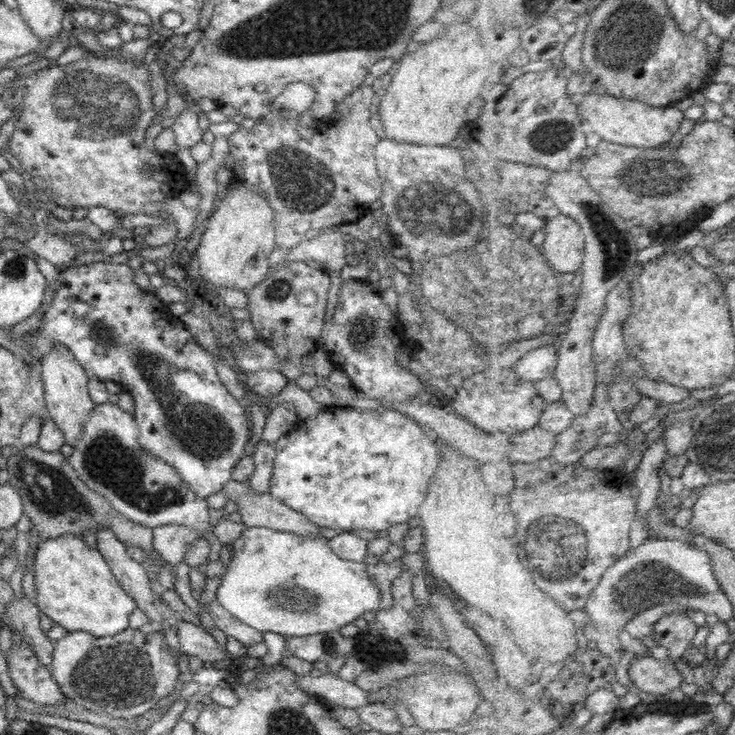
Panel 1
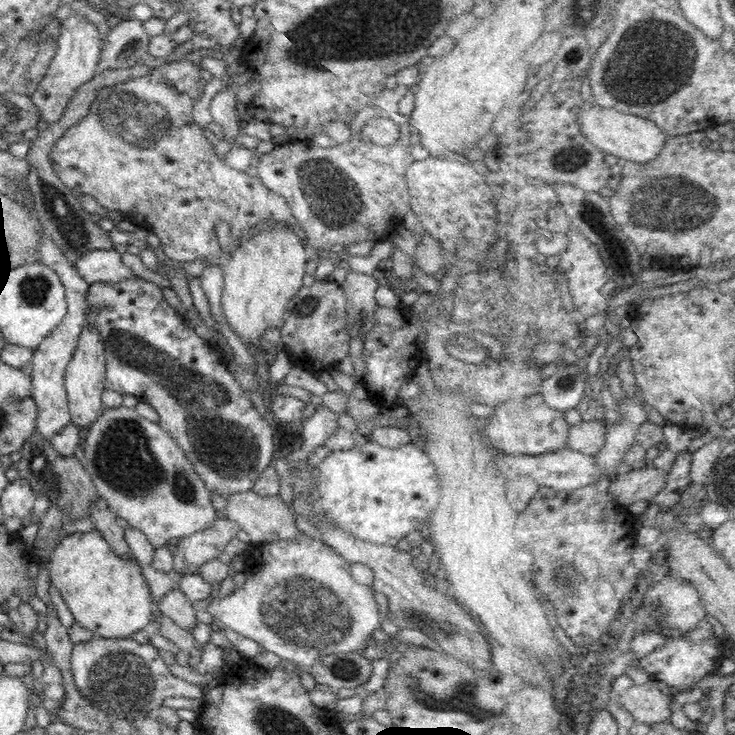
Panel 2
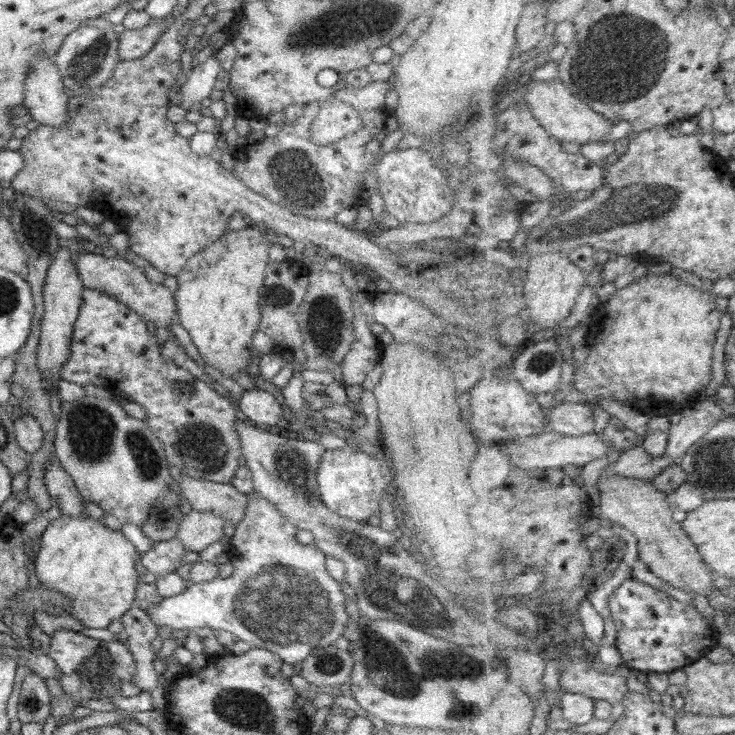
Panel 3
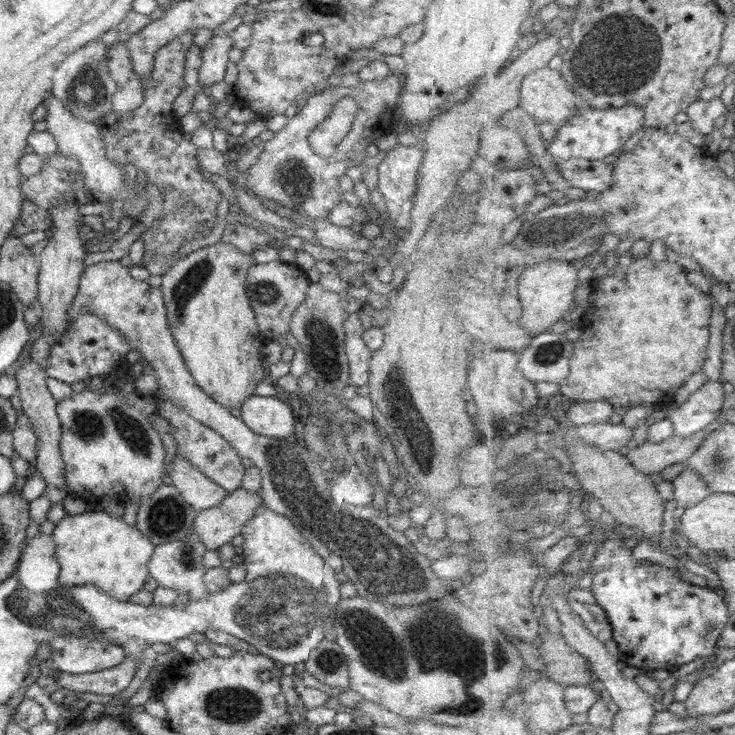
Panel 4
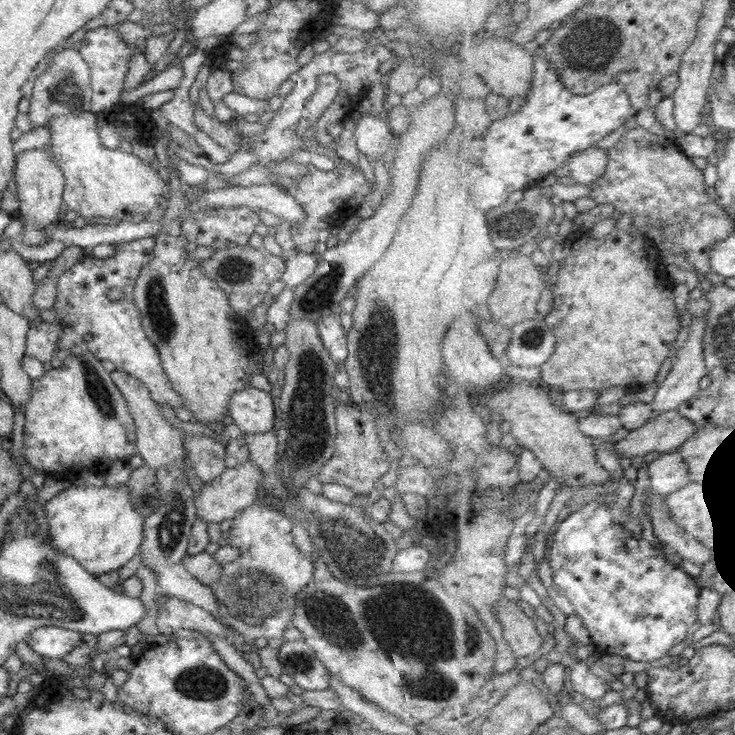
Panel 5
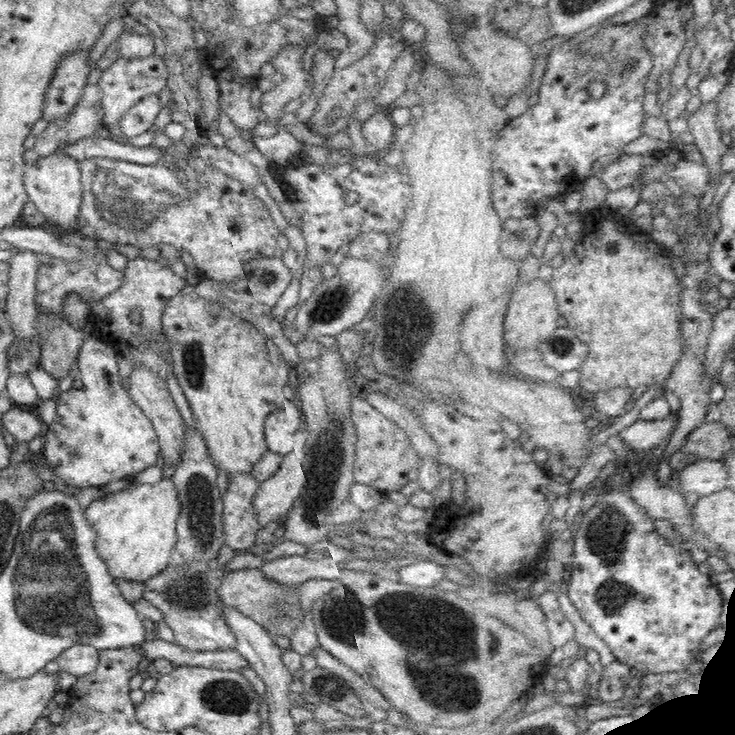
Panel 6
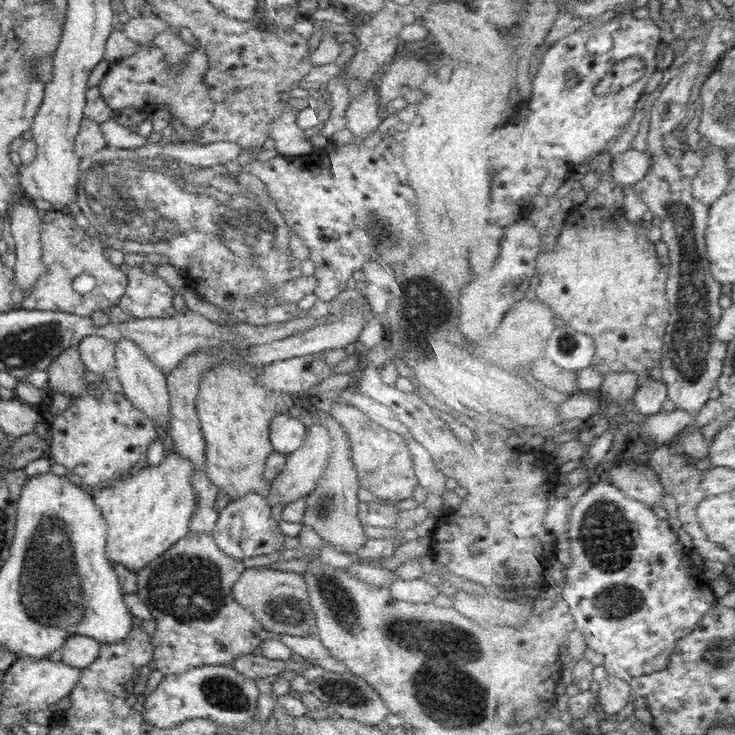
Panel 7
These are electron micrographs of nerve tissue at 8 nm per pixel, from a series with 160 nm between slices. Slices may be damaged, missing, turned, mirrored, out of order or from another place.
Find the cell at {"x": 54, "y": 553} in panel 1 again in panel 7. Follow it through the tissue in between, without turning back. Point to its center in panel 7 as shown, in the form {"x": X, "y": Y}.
{"x": 146, "y": 514}

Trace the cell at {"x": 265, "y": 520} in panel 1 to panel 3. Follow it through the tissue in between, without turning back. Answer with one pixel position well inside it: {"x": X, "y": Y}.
{"x": 220, "y": 498}

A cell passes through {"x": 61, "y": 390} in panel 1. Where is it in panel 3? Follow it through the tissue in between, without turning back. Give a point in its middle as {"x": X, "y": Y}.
{"x": 62, "y": 292}

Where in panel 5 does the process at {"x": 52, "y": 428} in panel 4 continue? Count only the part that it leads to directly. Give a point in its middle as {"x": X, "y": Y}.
{"x": 8, "y": 338}

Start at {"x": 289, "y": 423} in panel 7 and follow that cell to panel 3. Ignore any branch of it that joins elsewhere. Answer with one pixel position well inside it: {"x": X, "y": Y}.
{"x": 259, "y": 408}

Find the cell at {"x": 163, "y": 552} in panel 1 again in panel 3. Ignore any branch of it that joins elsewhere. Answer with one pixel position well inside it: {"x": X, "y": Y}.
{"x": 198, "y": 530}

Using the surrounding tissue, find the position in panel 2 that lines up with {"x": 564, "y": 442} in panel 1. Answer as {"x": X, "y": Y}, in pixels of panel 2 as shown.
{"x": 583, "y": 473}

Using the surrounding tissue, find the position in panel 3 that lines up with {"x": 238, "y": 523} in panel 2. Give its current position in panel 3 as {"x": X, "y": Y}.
{"x": 211, "y": 518}

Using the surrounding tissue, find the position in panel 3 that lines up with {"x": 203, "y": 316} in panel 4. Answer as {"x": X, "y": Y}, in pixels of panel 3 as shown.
{"x": 204, "y": 311}

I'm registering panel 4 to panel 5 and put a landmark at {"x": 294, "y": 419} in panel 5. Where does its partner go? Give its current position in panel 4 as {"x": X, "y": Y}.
{"x": 316, "y": 434}

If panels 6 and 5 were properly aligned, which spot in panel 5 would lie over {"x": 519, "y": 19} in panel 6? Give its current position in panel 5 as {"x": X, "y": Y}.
{"x": 501, "y": 9}

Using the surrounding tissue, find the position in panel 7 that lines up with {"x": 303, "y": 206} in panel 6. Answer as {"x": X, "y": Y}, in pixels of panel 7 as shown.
{"x": 309, "y": 220}

